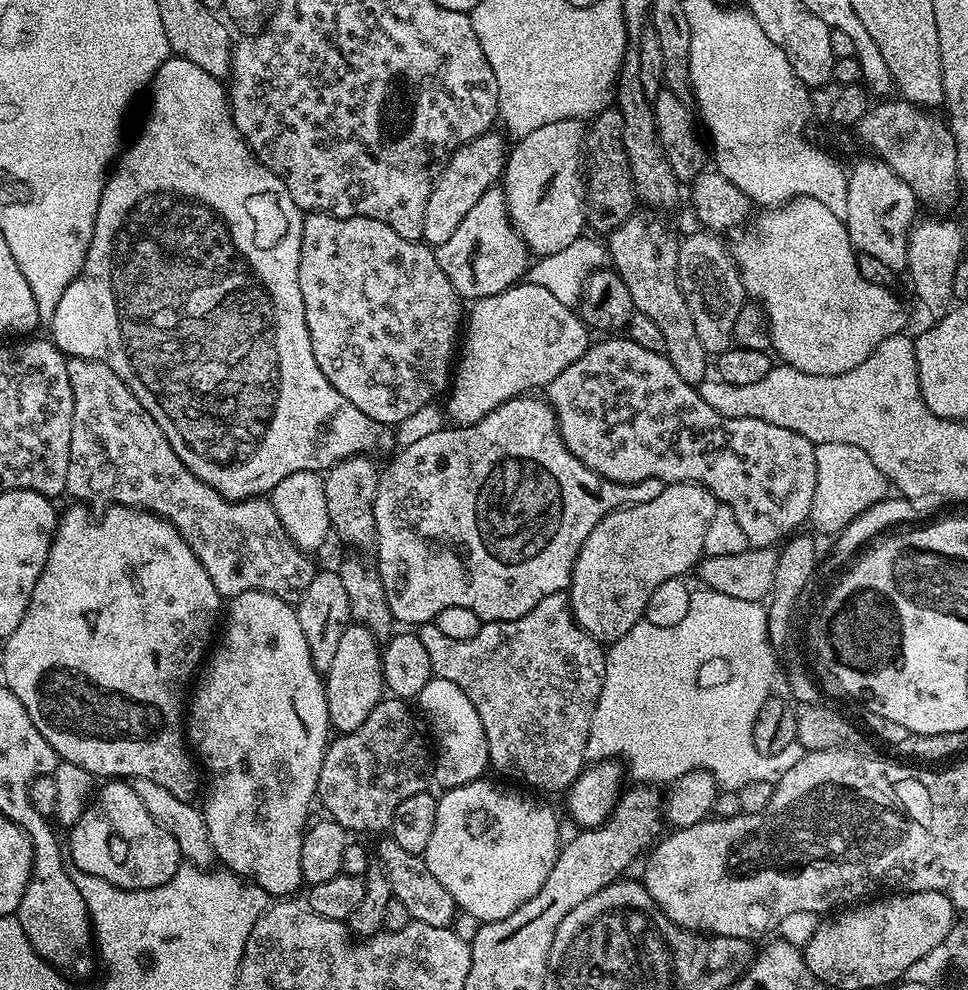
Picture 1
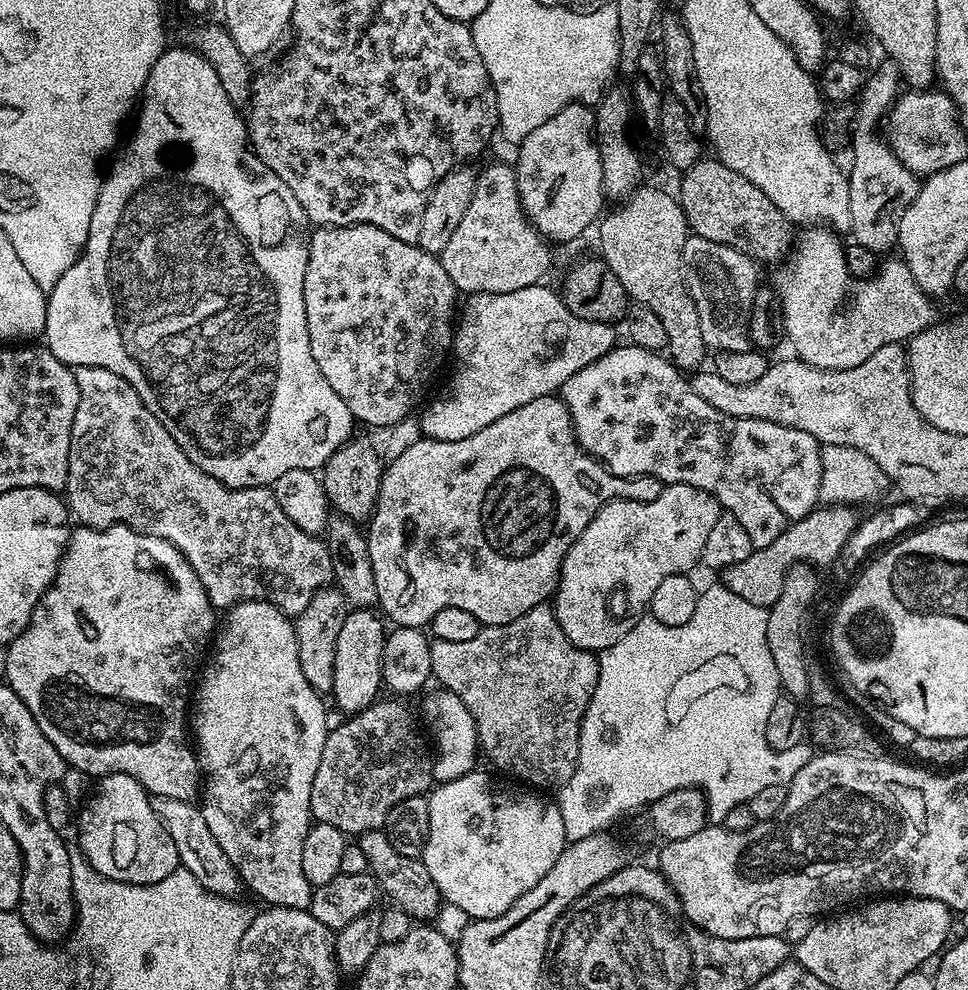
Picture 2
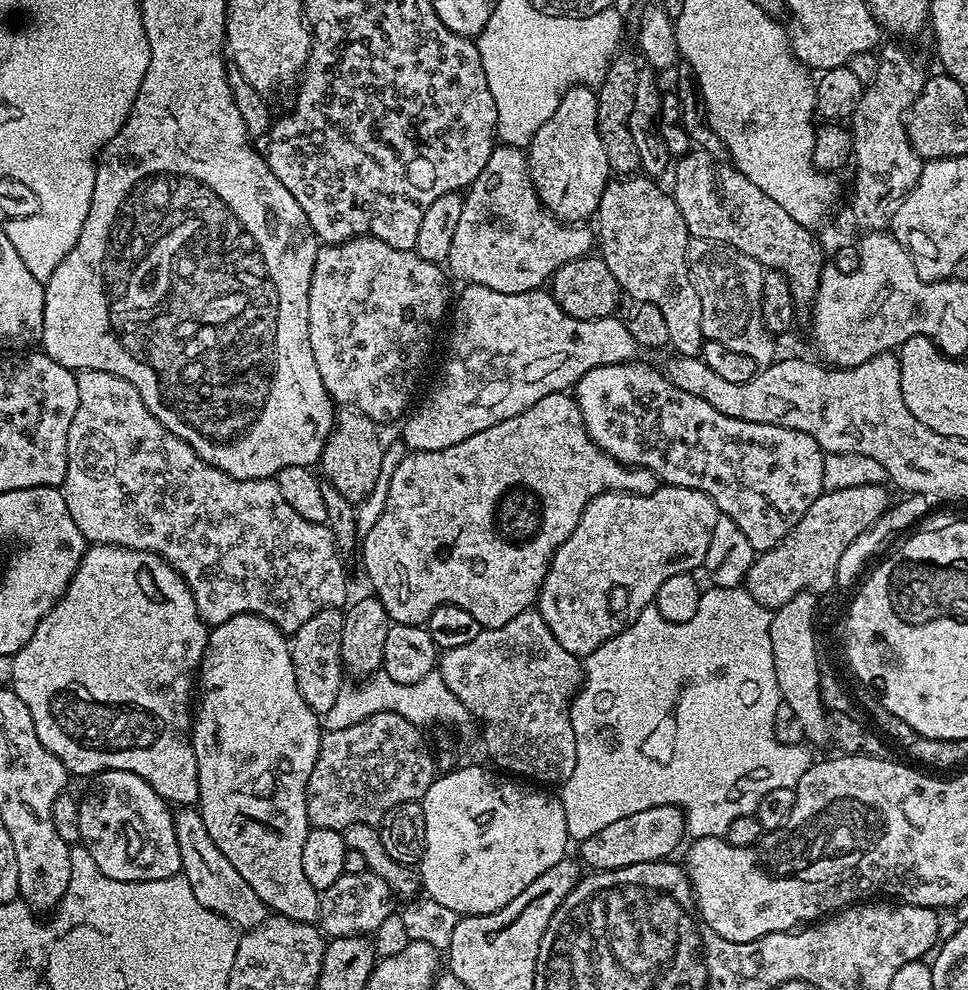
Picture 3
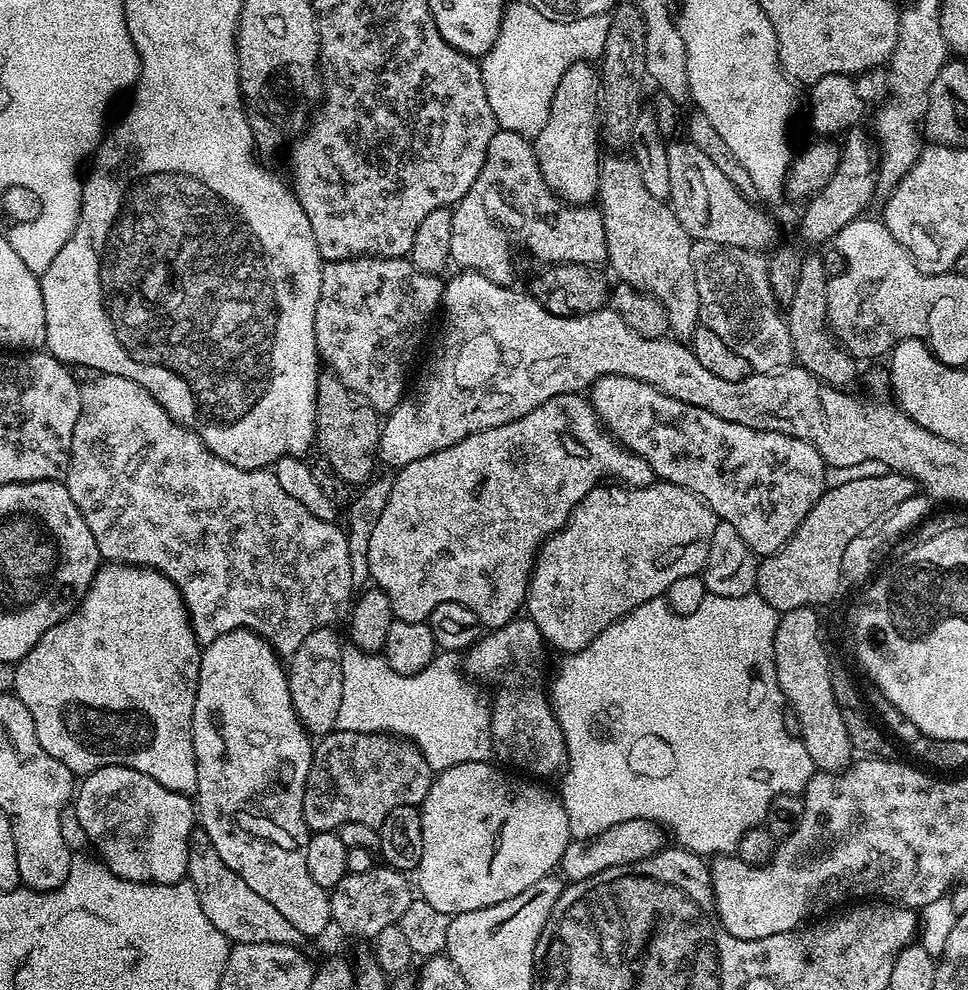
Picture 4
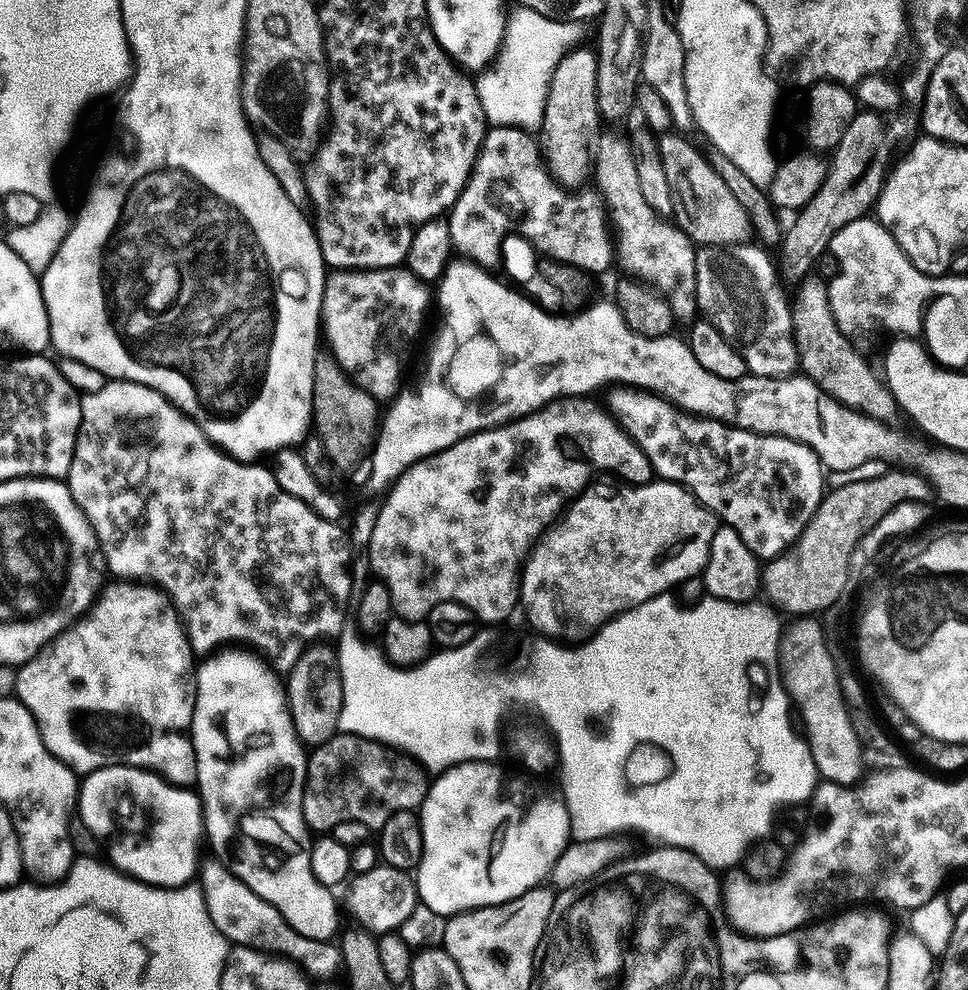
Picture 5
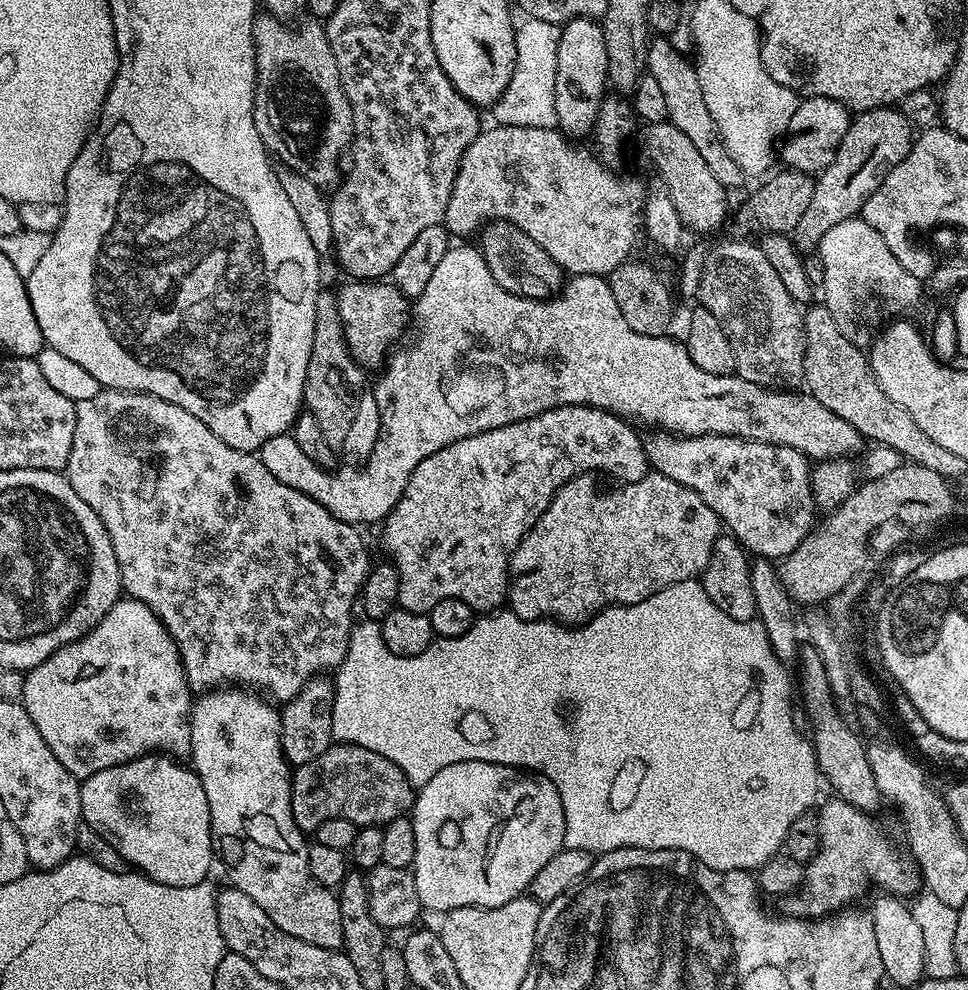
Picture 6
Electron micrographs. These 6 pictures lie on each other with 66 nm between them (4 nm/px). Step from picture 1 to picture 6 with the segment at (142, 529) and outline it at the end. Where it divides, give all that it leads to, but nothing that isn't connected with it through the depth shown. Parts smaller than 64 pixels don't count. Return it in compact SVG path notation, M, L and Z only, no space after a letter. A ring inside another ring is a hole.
M131 598L117 600L115 606L106 614L106 618L102 618L102 622L98 622L98 626L94 626L82 638L78 638L74 642L62 646L54 654L50 654L50 658L46 658L46 662L28 669L24 677L24 699L22 703L25 710L30 714L34 726L38 726L38 734L42 734L46 746L50 746L54 758L58 758L58 762L62 762L62 766L66 766L66 770L70 770L70 774L77 778L87 778L106 770L110 766L125 764L138 759L139 756L146 756L155 752L184 758L192 750L190 713L194 703L194 692L193 689L188 687L188 680L184 677L184 667L180 661L178 646L172 635L166 630L163 622L152 613L150 606Z

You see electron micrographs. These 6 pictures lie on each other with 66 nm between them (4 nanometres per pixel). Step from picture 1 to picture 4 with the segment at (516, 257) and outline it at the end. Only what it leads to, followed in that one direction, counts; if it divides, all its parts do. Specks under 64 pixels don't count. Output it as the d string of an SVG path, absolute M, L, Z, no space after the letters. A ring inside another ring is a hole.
M498 130L490 138L486 162L474 186L452 208L451 263L508 286L516 276L512 259L519 248L525 248L544 266L600 266L608 258L606 230L599 211L592 206L565 204L546 186L529 137Z

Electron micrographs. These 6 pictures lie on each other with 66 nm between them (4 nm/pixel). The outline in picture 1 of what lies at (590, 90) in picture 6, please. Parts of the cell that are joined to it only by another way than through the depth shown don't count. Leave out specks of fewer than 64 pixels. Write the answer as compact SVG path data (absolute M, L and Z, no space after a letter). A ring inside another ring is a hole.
M559 120L519 137L504 161L502 187L508 217L529 253L537 257L558 254L586 232L586 128L580 120Z

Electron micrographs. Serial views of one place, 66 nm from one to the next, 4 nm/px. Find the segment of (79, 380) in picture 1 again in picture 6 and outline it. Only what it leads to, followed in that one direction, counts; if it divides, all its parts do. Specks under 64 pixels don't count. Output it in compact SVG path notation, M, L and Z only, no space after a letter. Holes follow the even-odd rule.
M101 390L94 394L94 398L76 401L74 442L66 475L70 486L74 486L74 494L78 494L78 498L82 498L82 502L86 502L86 506L90 506L94 514L98 514L102 526L106 526L106 534L110 534L114 558L118 558L121 589L131 599L150 606L152 613L172 635L180 651L180 661L189 688L220 690L225 686L243 686L263 694L269 701L287 702L292 700L294 694L298 694L298 690L302 690L302 686L306 686L306 682L312 677L340 667L340 663L346 658L350 642L354 619L352 607L357 607L360 589L368 576L368 548L353 525L330 514L326 506L320 506L318 502L314 502L314 498L302 494L302 490L294 490L294 486L278 482L278 478L270 474L266 466L262 466L259 455L226 446L226 442L222 442L222 438L218 438L218 434L214 434L214 430L210 430L206 422L190 414L190 410L174 406L174 402L166 402L143 390Z

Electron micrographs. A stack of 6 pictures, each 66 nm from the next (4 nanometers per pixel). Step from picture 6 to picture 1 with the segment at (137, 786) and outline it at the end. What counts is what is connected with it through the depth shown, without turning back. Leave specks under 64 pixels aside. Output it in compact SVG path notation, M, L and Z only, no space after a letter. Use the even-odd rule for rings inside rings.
M112 778L101 784L82 818L67 833L68 840L66 836L66 852L71 863L76 863L75 871L106 878L106 882L132 892L170 882L182 863L178 842L150 818L150 810L142 806L131 783Z

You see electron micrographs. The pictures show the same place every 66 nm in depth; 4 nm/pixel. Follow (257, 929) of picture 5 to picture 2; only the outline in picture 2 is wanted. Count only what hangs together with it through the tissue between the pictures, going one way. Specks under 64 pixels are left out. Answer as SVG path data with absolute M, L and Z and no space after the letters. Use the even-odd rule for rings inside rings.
M152 796L151 802L154 814L158 814L162 826L166 826L166 834L170 834L170 838L174 838L180 867L190 870L190 874L194 874L194 878L198 878L198 882L207 892L229 898L239 897L241 895L239 892L242 892L240 874L230 862L230 858L226 858L226 854L222 854L222 846L218 846L214 834L210 834L210 826L206 826L203 811L197 805L195 808L192 800Z

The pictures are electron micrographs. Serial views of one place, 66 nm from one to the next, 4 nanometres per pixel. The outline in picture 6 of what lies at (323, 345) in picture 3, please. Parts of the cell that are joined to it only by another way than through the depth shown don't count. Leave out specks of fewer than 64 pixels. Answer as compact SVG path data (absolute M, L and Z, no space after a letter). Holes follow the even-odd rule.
M358 280L348 282L344 289L339 289L336 292L336 301L344 327L344 337L356 363L372 370L376 363L379 365L387 361L394 345L403 337L404 329L408 327L409 297L391 282Z

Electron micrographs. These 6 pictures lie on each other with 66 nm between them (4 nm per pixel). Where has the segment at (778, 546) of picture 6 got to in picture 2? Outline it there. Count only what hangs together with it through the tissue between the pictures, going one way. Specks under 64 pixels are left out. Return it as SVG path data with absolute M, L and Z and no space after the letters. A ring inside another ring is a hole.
M624 342L606 354L602 354L602 358L590 362L590 366L582 366L582 370L578 370L578 374L566 378L558 395L570 410L576 441L595 460L606 465L611 472L619 476L656 476L664 481L665 485L689 484L698 490L706 490L706 494L710 494L720 503L723 511L734 514L734 518L738 518L738 522L742 522L746 534L750 534L753 548L770 546L770 542L774 542L774 538L778 538L778 534L785 532L794 522L806 518L812 513L813 508L817 507L820 499L819 483L822 482L822 458L820 457L822 445L810 434L806 434L806 430L794 430L790 426L778 426L774 422L766 422L765 420L734 418L722 414L722 410L714 410L714 406L710 406L710 402L706 402L703 398L698 398L698 394L694 394L691 383L686 379L686 376L684 380L684 376L685 373L677 368L667 355L642 350L637 344Z

